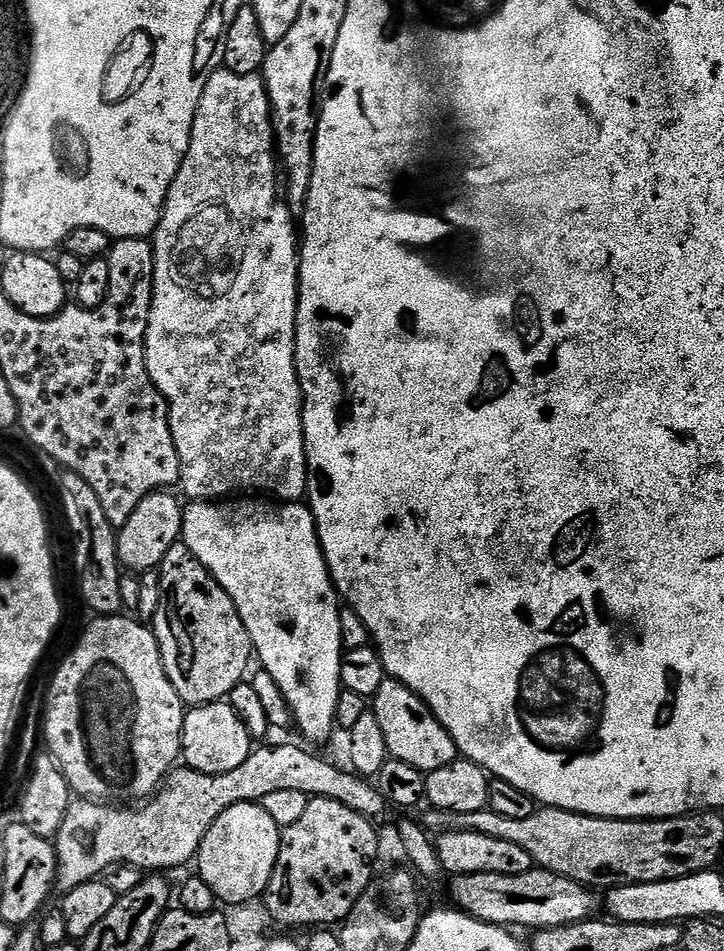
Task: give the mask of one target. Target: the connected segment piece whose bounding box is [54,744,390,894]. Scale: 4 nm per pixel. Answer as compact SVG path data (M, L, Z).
M272 744L269 748L253 747L250 758L238 766L238 770L230 770L230 774L207 776L187 766L177 766L168 773L164 783L160 785L155 796L143 805L141 812L131 812L128 806L109 806L87 798L73 799L66 810L66 818L62 818L62 830L54 838L56 849L56 883L57 893L63 894L82 886L86 882L103 877L109 870L117 866L139 868L148 874L164 874L167 868L180 868L197 859L202 838L214 826L214 822L223 812L230 810L235 804L263 802L266 794L274 794L278 790L298 790L309 798L321 796L334 802L342 802L342 806L350 806L354 814L362 814L368 820L379 821L379 816L390 812L390 806L382 798L375 783L365 777L356 775L347 767L335 768L328 760L315 756L307 747L299 748L296 744Z

